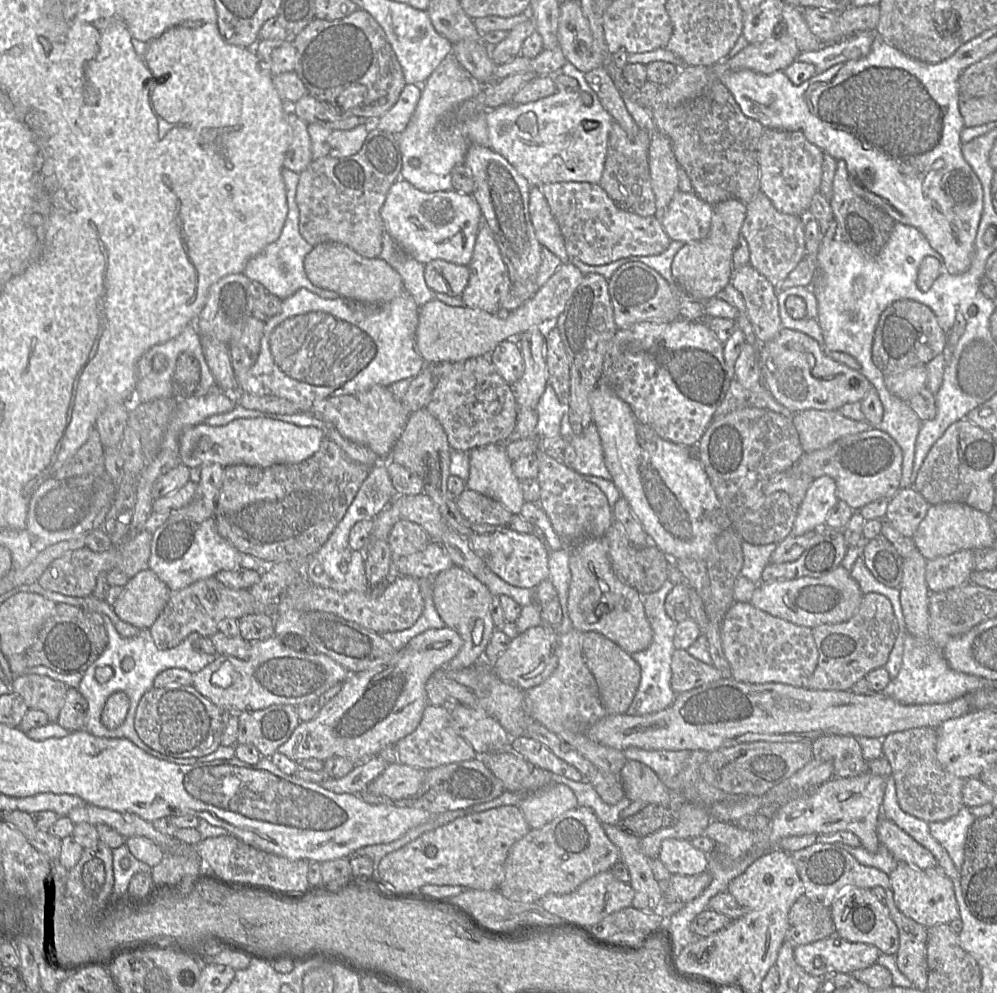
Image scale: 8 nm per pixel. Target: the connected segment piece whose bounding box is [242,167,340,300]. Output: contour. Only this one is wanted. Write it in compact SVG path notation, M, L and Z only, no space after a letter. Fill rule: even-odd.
M283 167L281 175L286 188L288 206L287 217L283 229L276 241L269 244L260 254L248 261L242 274L244 274L250 281L260 283L265 287L269 294L274 295L281 300L286 299L302 288L307 289L324 299L337 299L340 297L338 293L313 285L306 276L304 271L304 259L314 246L309 244L299 232L299 209L296 203L299 173Z

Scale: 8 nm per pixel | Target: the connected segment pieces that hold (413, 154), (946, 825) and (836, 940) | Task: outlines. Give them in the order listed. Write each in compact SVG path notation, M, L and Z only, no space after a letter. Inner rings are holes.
M453 53L444 58L422 86L421 97L406 128L394 134L401 152L401 178L426 193L453 189L451 171L464 163L469 143L489 147L486 113L479 113L462 125L455 125L454 114L458 106L480 94L482 86ZM411 158L420 160L419 168L410 165Z
M968 807L955 816L939 822L930 822L931 835L944 847L955 867L960 870L964 861L964 846L969 828L976 820Z
M835 932L828 938L794 948L793 954L796 963L807 974L820 977L830 972L851 974L854 971L868 968L877 963L882 953L873 945L849 942Z

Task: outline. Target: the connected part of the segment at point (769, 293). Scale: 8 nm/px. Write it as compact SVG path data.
M750 264L733 269L730 283L743 297L758 345L774 339L783 329L775 286Z

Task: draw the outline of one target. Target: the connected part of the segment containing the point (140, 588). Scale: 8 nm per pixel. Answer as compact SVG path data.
M152 570L137 573L123 587L113 606L123 622L140 630L150 629L165 608L171 591Z

